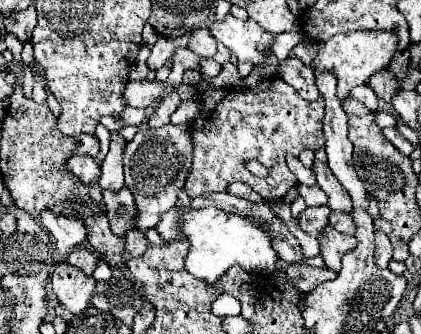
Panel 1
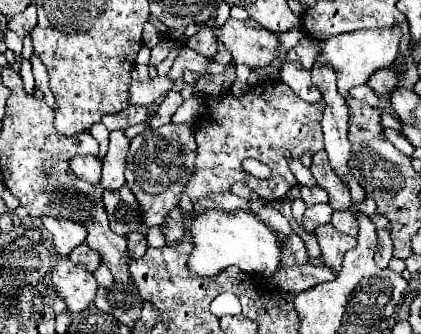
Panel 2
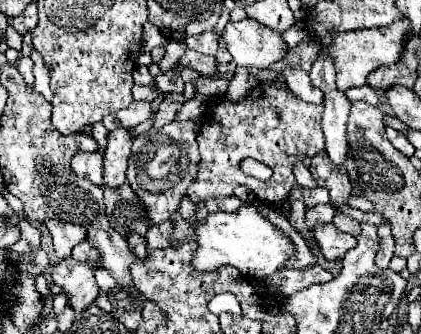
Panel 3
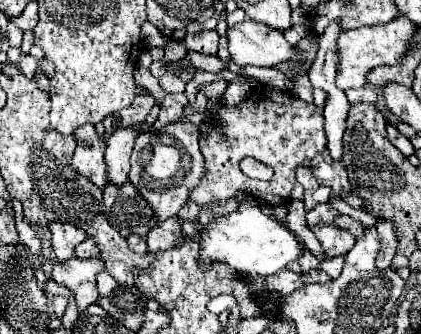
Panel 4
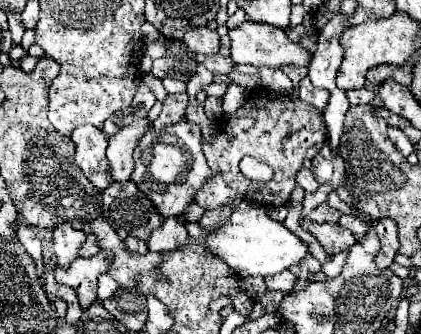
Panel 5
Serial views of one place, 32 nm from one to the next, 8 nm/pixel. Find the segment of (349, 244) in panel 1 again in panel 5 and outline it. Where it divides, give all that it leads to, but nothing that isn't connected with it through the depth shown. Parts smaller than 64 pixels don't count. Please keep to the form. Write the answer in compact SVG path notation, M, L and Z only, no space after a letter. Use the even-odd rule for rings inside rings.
M304 218L300 224L302 224L302 228L306 232L310 232L324 246L324 250L328 254L336 254L342 248L348 248L348 246L352 246L356 242L354 236L346 228L342 228L338 224L328 224L328 222L318 224L318 222L312 222L308 218Z

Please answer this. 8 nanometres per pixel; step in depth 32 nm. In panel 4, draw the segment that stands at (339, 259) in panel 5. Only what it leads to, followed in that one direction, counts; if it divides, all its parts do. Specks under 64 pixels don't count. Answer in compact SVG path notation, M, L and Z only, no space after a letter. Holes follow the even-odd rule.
M336 256L336 258L326 258L326 260L320 260L320 268L330 276L330 278L336 278L342 270L342 264L344 264L344 256Z

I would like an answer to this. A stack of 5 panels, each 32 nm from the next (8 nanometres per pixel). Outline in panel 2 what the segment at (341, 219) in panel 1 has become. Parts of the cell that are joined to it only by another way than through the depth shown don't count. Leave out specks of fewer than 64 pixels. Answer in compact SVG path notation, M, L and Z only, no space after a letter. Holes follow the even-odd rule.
M340 210L340 212L334 212L332 216L332 226L344 234L350 234L350 236L356 236L358 234L358 220L346 212L346 210Z

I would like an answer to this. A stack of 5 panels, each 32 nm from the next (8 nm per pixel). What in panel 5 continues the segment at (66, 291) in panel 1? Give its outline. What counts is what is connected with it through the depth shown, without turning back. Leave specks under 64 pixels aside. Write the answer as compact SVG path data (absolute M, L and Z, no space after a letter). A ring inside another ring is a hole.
M98 252L92 258L80 258L72 262L72 268L68 268L68 272L64 272L60 266L56 266L54 274L56 280L74 288L82 308L94 304L94 292L96 292L96 278L104 272L108 272L108 264L112 260L110 252Z

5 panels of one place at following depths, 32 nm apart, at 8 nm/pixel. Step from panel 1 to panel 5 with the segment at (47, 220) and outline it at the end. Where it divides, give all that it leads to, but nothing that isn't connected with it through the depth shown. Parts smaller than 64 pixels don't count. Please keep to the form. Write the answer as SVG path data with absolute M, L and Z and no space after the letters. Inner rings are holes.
M68 224L54 228L54 254L60 268L70 268L70 264L78 258L78 250L86 242L86 234L82 230L74 230Z

